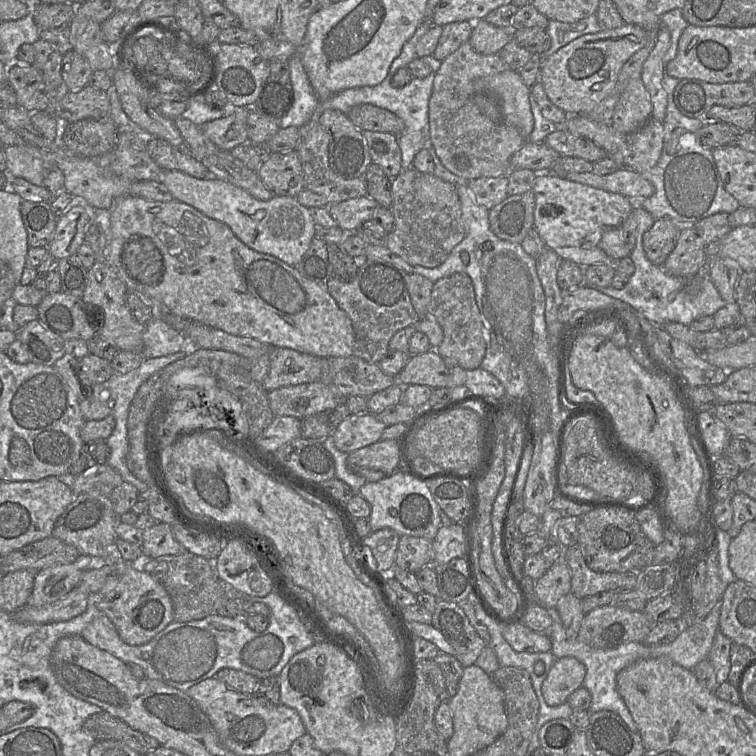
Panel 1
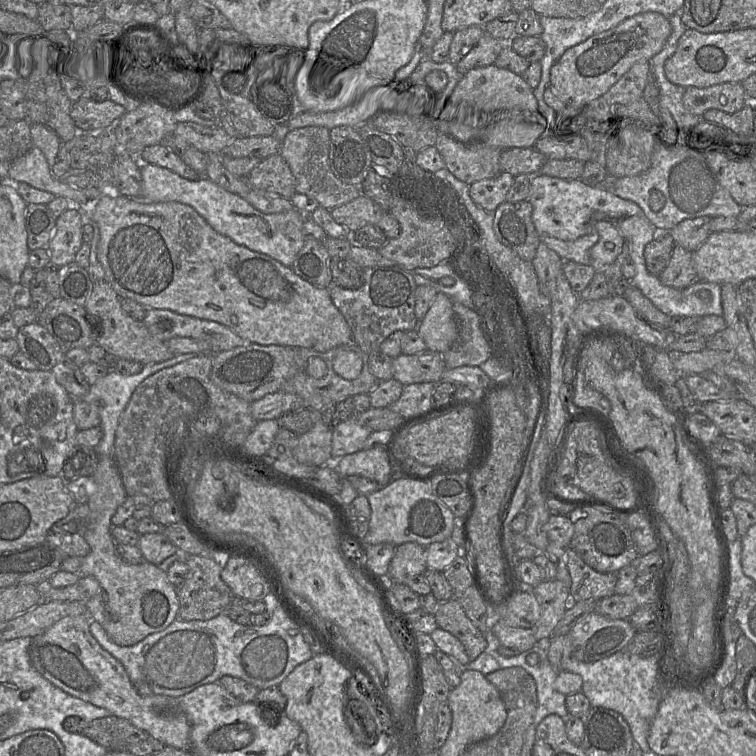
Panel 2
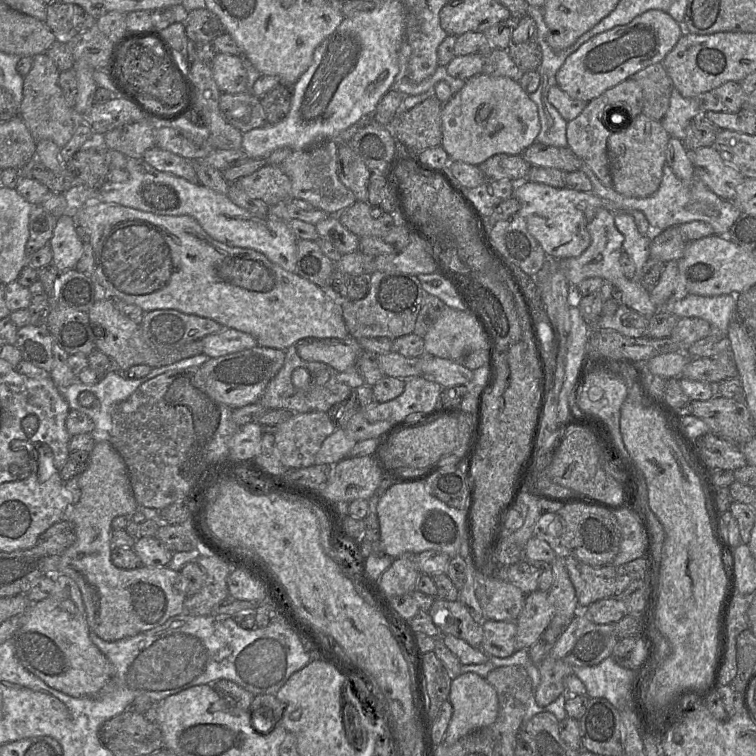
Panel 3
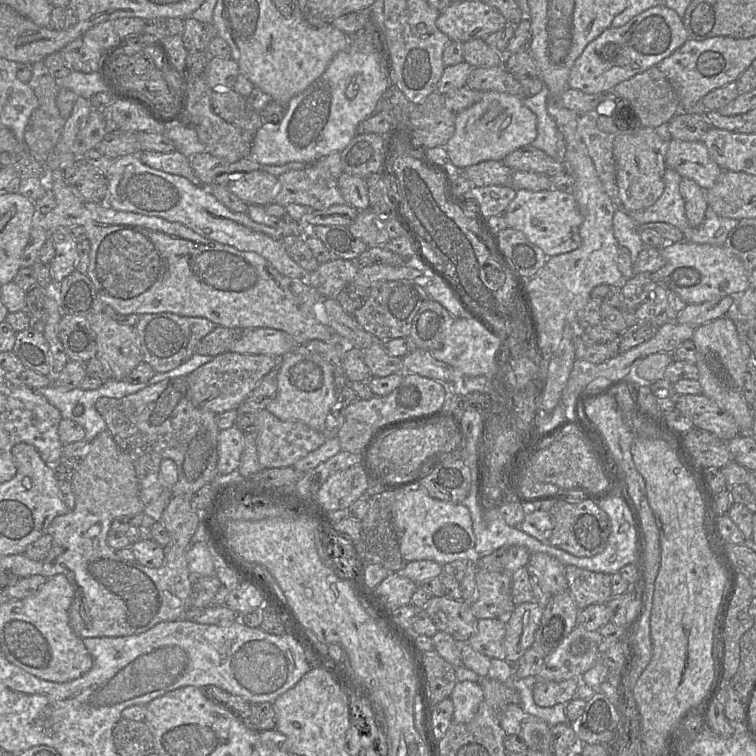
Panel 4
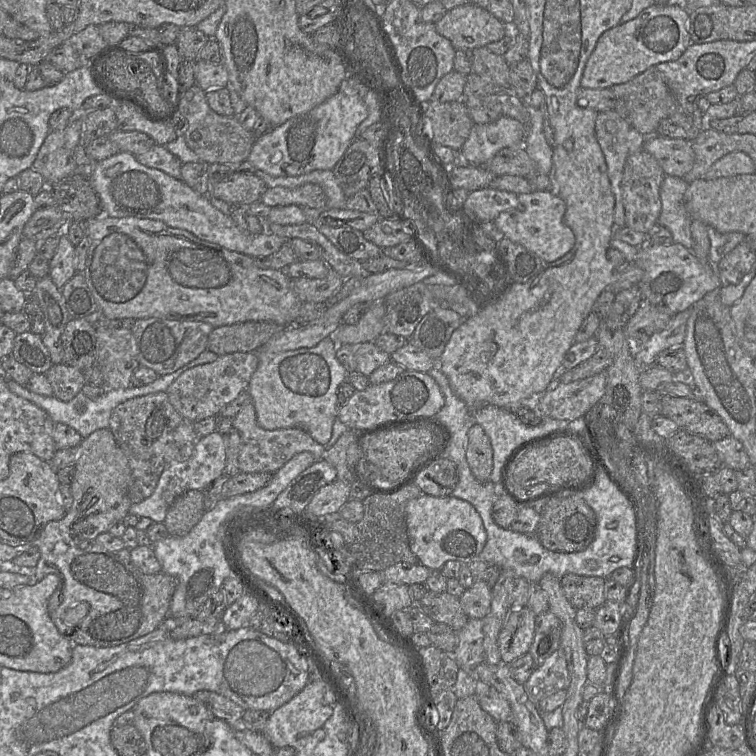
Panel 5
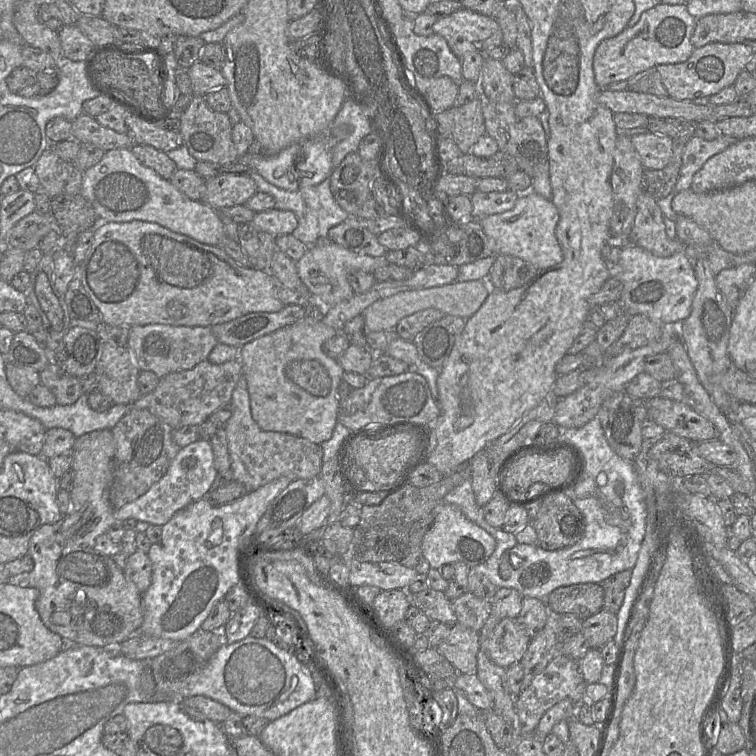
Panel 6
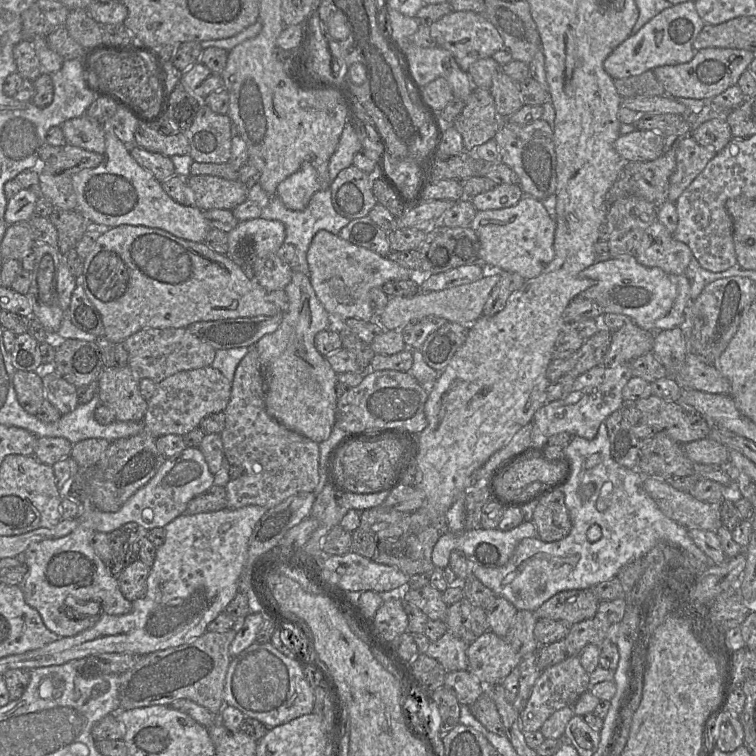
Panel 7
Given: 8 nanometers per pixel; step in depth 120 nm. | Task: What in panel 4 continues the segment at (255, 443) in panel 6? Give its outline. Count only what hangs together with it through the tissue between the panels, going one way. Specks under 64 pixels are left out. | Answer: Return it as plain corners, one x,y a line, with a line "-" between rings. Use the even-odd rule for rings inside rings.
259,410
255,417
258,459
263,469
292,467
298,460
318,449
329,437
328,432
318,432
300,421
282,421
268,410

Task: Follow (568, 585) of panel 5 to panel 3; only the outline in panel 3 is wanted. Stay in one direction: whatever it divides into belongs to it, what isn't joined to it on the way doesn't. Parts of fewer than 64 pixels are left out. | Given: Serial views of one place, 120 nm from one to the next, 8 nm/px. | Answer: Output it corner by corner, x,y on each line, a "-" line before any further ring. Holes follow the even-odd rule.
563,554
563,561
575,589
580,610
590,604
615,595
616,567
593,567
579,561
571,554

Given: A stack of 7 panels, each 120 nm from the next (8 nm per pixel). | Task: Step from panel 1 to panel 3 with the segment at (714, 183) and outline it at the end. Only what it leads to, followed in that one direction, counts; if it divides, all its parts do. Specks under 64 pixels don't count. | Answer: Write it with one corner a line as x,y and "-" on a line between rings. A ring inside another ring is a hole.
673,88
669,108
661,123
670,137
684,141
688,124
699,116
700,108
696,100
682,96
-
584,162
580,171
590,179
593,186
592,192
606,203
611,203
617,211
638,210
642,212
651,226
652,233
662,232
673,226
693,221
702,221
712,226
715,235
725,236
742,213
732,201
720,198
699,178
694,177
690,181
678,179
667,163
663,167
663,177
659,189
646,198
627,197
618,193
613,187
604,186

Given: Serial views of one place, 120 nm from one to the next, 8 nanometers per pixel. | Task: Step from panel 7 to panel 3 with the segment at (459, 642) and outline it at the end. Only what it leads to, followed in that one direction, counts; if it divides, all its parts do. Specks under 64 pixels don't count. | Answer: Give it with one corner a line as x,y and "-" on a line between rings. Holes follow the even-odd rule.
484,620
481,649
487,654
499,658
511,656
515,651
515,621

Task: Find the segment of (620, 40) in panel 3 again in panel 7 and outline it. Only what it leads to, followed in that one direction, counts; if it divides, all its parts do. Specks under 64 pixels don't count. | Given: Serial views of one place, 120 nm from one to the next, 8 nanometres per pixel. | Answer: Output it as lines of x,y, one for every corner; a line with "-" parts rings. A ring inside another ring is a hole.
694,1
675,4
657,13
636,34
630,35
615,48
605,59
604,69
612,79
622,79
640,75
658,66
689,62
697,52
693,42
704,26

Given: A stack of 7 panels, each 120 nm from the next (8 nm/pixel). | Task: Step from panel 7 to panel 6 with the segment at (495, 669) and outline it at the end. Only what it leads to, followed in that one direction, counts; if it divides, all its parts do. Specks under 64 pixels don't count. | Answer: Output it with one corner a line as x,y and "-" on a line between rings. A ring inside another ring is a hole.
503,618
487,638
481,640
480,648
492,662
507,669
520,662
530,641
525,626
517,618

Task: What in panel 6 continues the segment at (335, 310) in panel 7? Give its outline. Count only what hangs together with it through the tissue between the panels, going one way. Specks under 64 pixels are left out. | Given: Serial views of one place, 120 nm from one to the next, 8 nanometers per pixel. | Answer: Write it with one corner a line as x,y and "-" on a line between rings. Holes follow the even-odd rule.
318,238
314,246
296,262
297,271
302,282
306,285
314,298
323,306
333,306
337,303
350,299
354,291
348,281
351,270
363,270
373,273
377,268
388,263
384,256
372,257
366,254
359,254
328,238

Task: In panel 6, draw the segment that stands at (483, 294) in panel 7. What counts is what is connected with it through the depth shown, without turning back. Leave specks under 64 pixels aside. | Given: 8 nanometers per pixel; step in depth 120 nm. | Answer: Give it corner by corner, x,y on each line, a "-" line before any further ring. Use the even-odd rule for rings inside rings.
484,279
464,282
455,281
443,286
399,292
390,297
377,300
365,309
363,312
365,329
366,332
395,330
401,319
428,308
440,310
446,315
468,319
477,312
489,293
490,286
487,280

